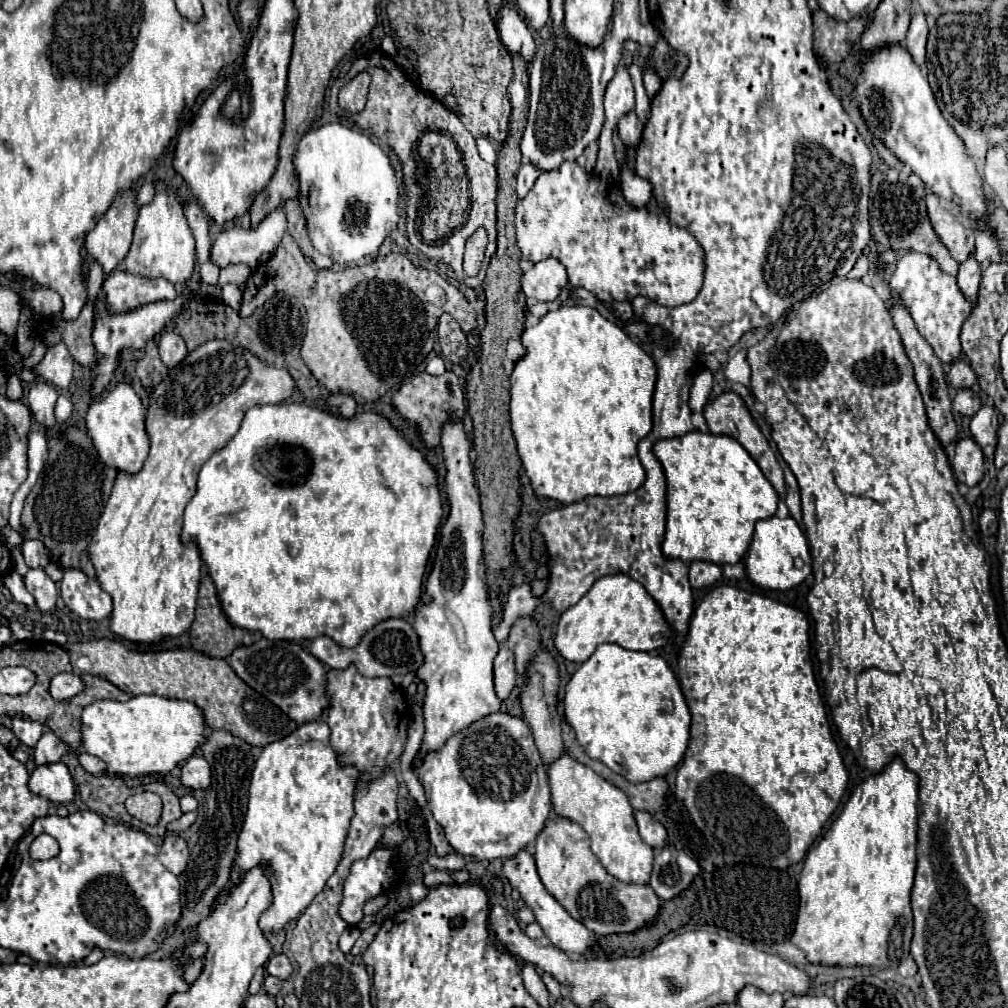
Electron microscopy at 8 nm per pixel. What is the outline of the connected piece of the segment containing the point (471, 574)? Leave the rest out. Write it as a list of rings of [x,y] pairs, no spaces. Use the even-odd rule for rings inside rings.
[[[463,422],[445,424],[441,446],[447,468],[445,484],[451,512],[441,528],[433,570],[427,578],[427,594],[433,600],[415,608],[413,624],[425,656],[425,662],[417,672],[417,676],[427,684],[427,696],[423,702],[425,736],[421,746],[425,752],[439,750],[453,734],[487,714],[499,712],[501,708],[501,700],[493,690],[493,660],[499,644],[491,630],[493,610],[489,604],[481,550],[483,518],[473,476],[473,462],[469,458],[471,442],[463,432]]]

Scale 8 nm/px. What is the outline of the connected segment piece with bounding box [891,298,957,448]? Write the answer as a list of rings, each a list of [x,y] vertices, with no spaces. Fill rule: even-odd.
[[[891,298],[891,316],[893,316],[893,322],[895,322],[895,328],[899,330],[901,334],[901,340],[905,344],[905,352],[909,356],[909,360],[913,362],[915,366],[915,380],[917,380],[917,386],[923,394],[923,402],[925,402],[925,412],[927,412],[927,420],[929,420],[929,426],[933,430],[933,434],[939,438],[939,442],[943,444],[943,448],[947,448],[955,436],[957,436],[957,424],[953,420],[953,414],[951,414],[951,398],[949,398],[949,386],[947,386],[947,380],[945,380],[945,372],[943,372],[943,366],[941,366],[941,360],[935,356],[933,348],[927,344],[927,340],[917,332],[915,324],[913,324],[913,318],[909,316],[909,312],[897,302],[897,298]]]

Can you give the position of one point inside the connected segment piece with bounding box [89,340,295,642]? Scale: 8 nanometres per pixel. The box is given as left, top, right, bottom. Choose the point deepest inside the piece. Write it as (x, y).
(153, 577)

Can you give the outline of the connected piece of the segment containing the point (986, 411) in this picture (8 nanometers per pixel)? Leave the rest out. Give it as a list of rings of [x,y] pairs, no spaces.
[[[983,404],[981,410],[971,418],[971,434],[975,442],[983,448],[983,454],[989,462],[993,460],[997,446],[997,428],[999,428],[999,418],[991,404]]]

